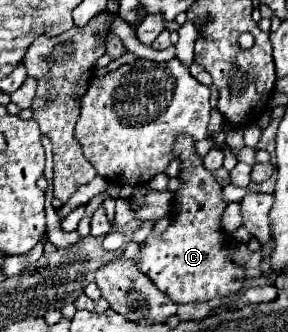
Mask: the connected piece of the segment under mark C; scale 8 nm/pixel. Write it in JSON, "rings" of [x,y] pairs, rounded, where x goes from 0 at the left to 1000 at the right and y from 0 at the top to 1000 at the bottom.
{"rings":[[[625,413],[604,437],[604,473],[632,485],[632,569],[604,593],[597,678],[563,708],[521,708],[472,792],[493,822],[507,822],[556,877],[569,877],[611,913],[729,907],[743,895],[785,895],[819,883],[847,846],[847,810],[813,798],[785,750],[785,714],[764,696],[764,654],[785,623],[771,599],[771,563],[708,509],[701,479],[674,467],[674,425],[660,413]]]}

